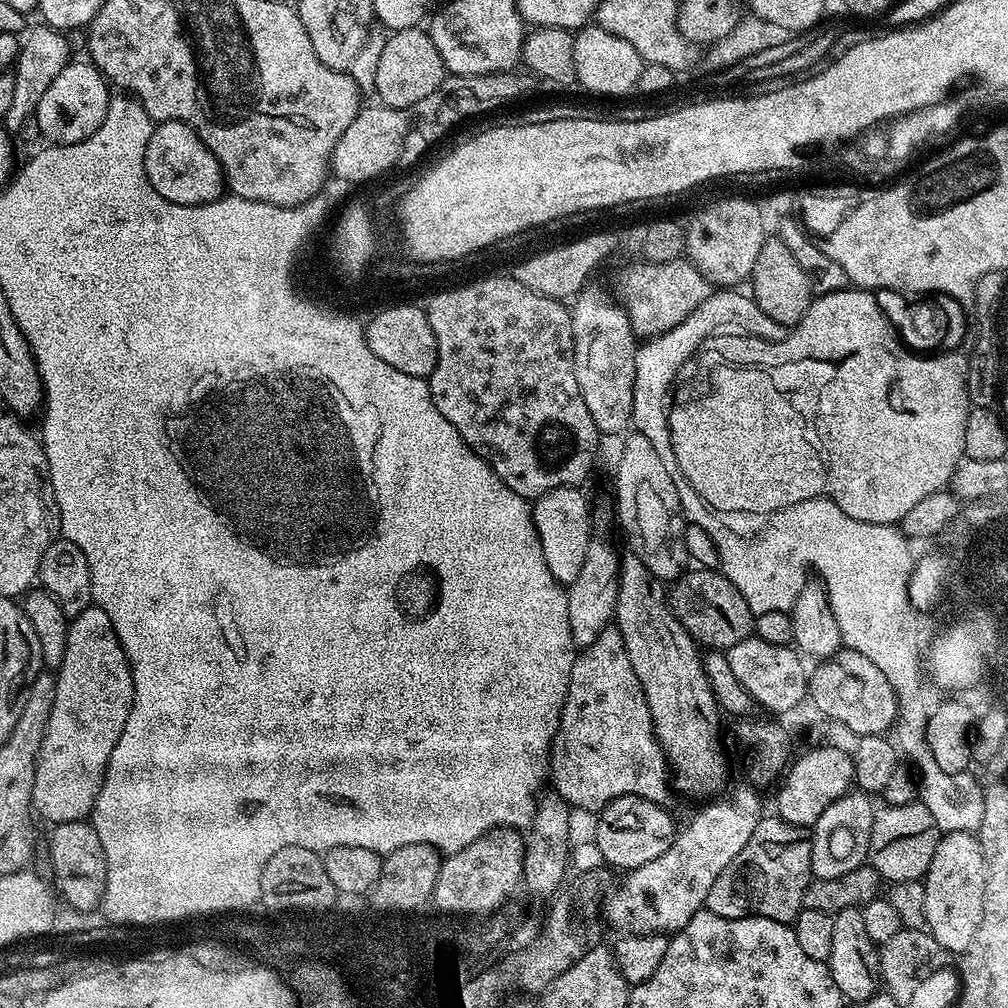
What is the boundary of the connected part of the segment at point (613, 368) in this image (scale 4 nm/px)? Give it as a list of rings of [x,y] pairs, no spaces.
[[[585,287],[582,294],[575,297],[574,302],[576,305],[571,305],[570,311],[572,313],[572,341],[574,342],[574,378],[578,378],[578,390],[582,390],[582,402],[586,402],[586,410],[590,410],[590,418],[594,418],[594,426],[598,431],[605,437],[616,435],[619,437],[629,431],[632,423],[638,337],[623,307],[616,302],[611,304],[604,297],[602,289]]]

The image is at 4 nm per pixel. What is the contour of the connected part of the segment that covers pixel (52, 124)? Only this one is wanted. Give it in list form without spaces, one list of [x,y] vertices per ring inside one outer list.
[[[70,62],[64,67],[62,74],[58,74],[54,82],[50,82],[46,94],[42,94],[42,102],[38,102],[36,107],[34,118],[40,127],[41,137],[56,146],[77,144],[90,138],[90,134],[94,134],[106,118],[109,99],[110,85],[95,64]]]

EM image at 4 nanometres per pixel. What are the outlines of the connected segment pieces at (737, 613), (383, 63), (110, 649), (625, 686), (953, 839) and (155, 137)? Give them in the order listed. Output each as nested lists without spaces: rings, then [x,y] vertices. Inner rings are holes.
[[[685,571],[684,575],[671,585],[670,603],[678,622],[686,626],[697,645],[708,650],[726,650],[753,635],[754,617],[750,606],[746,606],[746,598],[738,594],[736,587],[724,577],[723,571],[692,571]]]
[[[423,27],[398,28],[389,36],[392,37],[376,56],[376,69],[372,72],[375,99],[388,108],[412,108],[439,90],[446,75],[442,54],[438,54],[438,46],[434,46]]]
[[[90,607],[82,610],[82,614],[71,617],[68,625],[68,637],[66,638],[66,654],[62,658],[60,667],[55,673],[56,689],[54,690],[54,710],[50,710],[50,722],[46,722],[46,734],[42,738],[42,746],[38,750],[36,759],[36,769],[34,770],[34,786],[32,787],[32,810],[37,817],[49,820],[49,825],[55,826],[74,822],[75,820],[87,821],[92,815],[92,807],[100,793],[100,787],[106,774],[106,766],[110,762],[110,754],[114,746],[118,746],[118,738],[122,738],[122,730],[126,730],[126,718],[130,718],[132,709],[132,695],[134,694],[134,682],[132,681],[132,671],[128,665],[128,659],[124,653],[122,642],[110,622],[110,618],[101,608]]]
[[[609,626],[594,638],[591,646],[577,655],[570,670],[570,682],[566,702],[562,706],[560,725],[552,739],[550,757],[550,784],[555,792],[573,809],[598,814],[614,798],[641,796],[655,804],[667,805],[670,792],[670,765],[661,741],[656,741],[658,729],[652,723],[646,694],[626,658],[626,646],[622,634]]]
[[[970,832],[943,833],[923,881],[926,890],[927,932],[948,952],[967,952],[978,934],[984,913],[986,862],[979,835]]]
[[[166,120],[157,123],[150,134],[150,142],[146,142],[146,178],[150,178],[150,186],[162,194],[170,202],[178,202],[186,206],[208,204],[225,195],[224,171],[220,169],[218,158],[210,154],[210,150],[200,141],[198,134],[190,126],[177,120]]]

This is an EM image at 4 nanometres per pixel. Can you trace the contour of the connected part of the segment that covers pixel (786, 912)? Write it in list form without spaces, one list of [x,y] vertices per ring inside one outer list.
[[[775,814],[765,815],[757,824],[746,846],[714,881],[706,903],[707,911],[722,918],[770,918],[783,924],[791,925],[796,913],[804,907],[806,886],[813,879],[812,874],[812,837],[803,828],[787,824]]]

